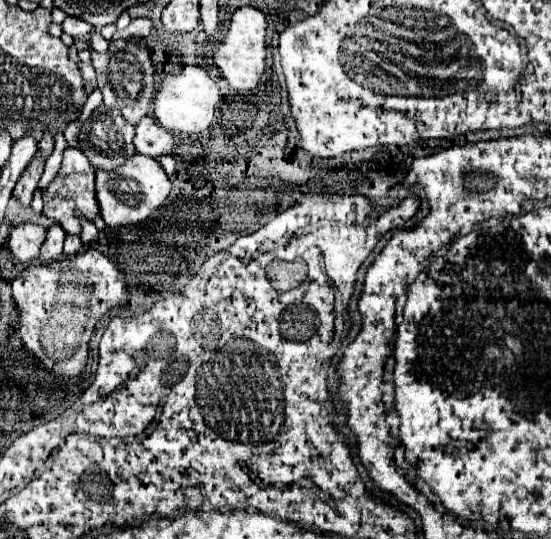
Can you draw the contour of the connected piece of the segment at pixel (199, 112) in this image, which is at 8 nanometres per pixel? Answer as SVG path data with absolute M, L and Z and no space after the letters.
M186 66L174 74L168 74L160 88L156 90L156 100L154 100L154 116L162 127L180 134L180 132L204 132L210 128L214 112L218 104L222 102L220 88L218 84L208 76L208 72L198 66Z

